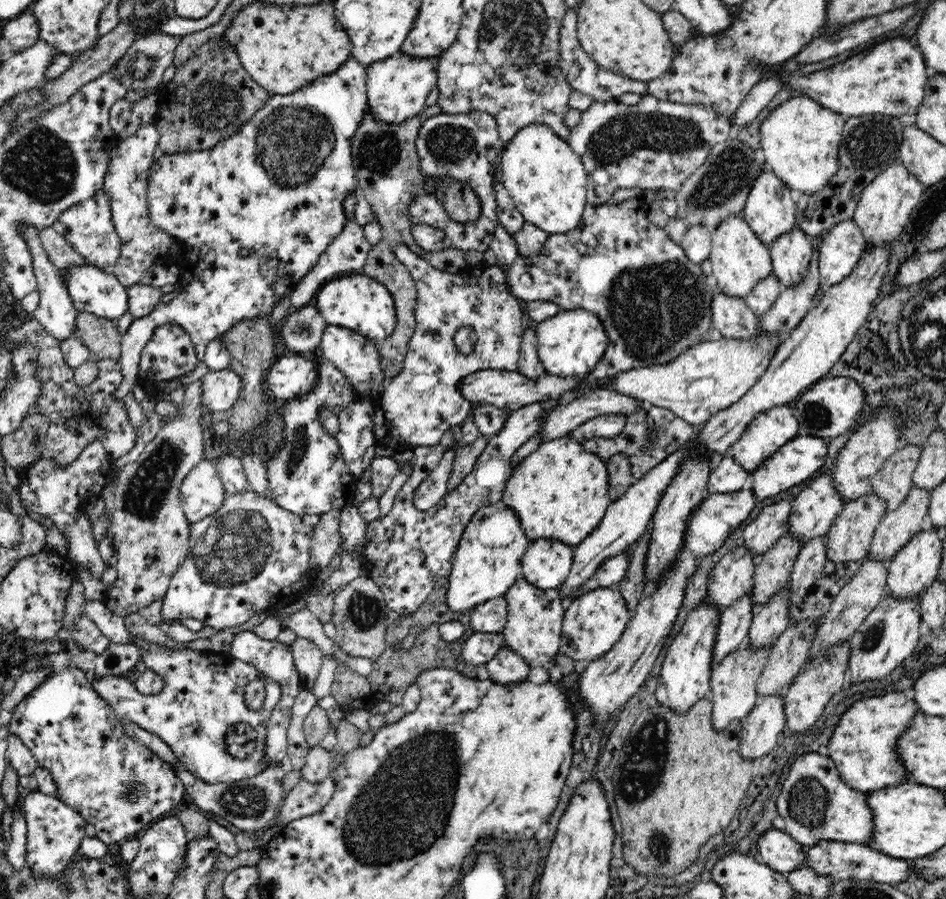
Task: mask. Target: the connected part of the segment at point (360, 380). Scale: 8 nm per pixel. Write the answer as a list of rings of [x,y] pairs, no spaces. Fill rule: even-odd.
[[[327,325],[320,348],[321,356],[332,362],[334,367],[346,376],[347,381],[360,395],[371,399],[383,390],[386,384],[386,371],[382,369],[380,350],[374,340],[362,336],[355,330]]]

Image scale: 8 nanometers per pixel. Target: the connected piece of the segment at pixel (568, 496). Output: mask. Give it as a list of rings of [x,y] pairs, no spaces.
[[[562,437],[544,441],[538,450],[514,466],[512,476],[506,482],[502,503],[516,513],[528,540],[552,539],[576,548],[582,540],[594,532],[611,504],[608,482],[609,470],[606,462],[585,451],[584,447],[574,439]]]

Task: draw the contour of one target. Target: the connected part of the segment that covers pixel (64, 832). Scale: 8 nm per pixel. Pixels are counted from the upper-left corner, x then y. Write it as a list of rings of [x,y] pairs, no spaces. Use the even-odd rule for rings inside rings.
[[[38,788],[22,800],[20,811],[27,828],[26,861],[31,874],[39,880],[58,878],[75,858],[83,840],[83,824],[76,810],[61,799],[44,794]]]

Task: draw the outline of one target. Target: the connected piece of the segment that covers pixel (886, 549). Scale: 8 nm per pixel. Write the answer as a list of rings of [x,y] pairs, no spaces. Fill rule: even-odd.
[[[913,487],[902,505],[885,513],[870,542],[866,561],[880,561],[888,565],[911,538],[925,529],[929,496],[928,492]]]

